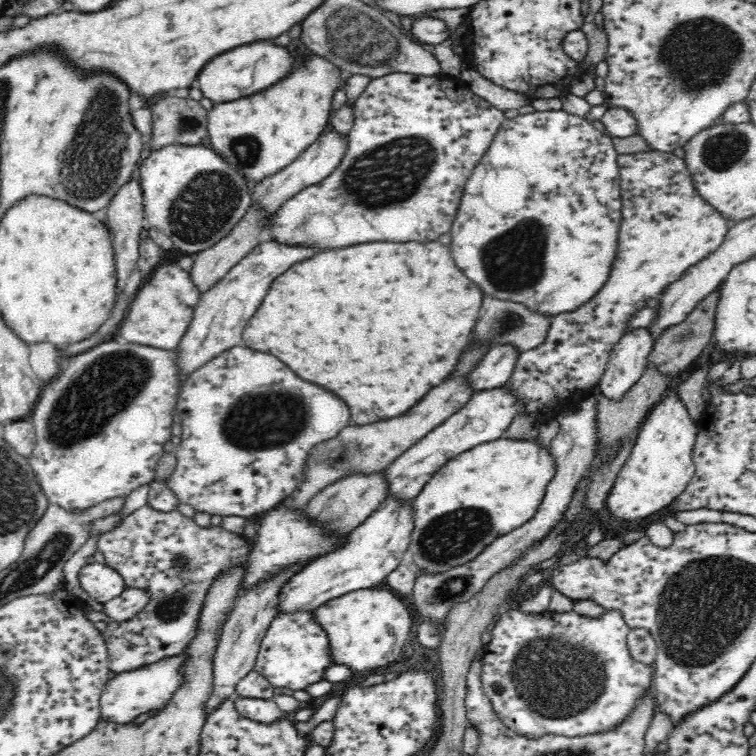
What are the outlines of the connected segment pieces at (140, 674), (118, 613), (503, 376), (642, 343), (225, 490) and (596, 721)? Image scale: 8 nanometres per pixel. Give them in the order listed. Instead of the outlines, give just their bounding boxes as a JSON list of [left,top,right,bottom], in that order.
[[100,652,189,724],[101,588,148,623],[468,345,520,390],[599,327,654,401],[166,344,350,518],[481,607,653,739]]

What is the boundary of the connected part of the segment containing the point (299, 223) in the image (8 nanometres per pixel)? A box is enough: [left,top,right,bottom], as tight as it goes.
[269,72,505,249]

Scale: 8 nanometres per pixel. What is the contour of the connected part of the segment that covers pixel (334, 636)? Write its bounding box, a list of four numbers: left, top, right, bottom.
[312,588,412,672]

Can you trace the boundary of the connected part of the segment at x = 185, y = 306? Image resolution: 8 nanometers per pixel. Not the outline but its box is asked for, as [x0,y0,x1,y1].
[120,263,200,350]

